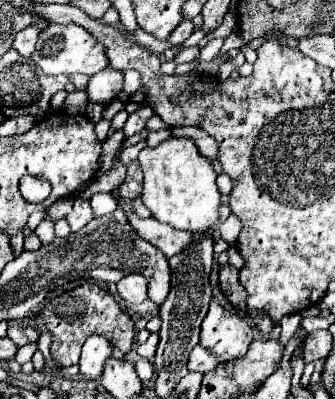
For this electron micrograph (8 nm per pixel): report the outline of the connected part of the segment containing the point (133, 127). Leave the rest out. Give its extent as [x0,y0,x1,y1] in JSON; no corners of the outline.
[124,105,154,137]

